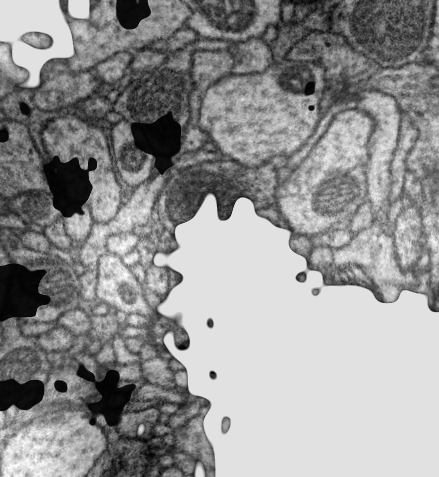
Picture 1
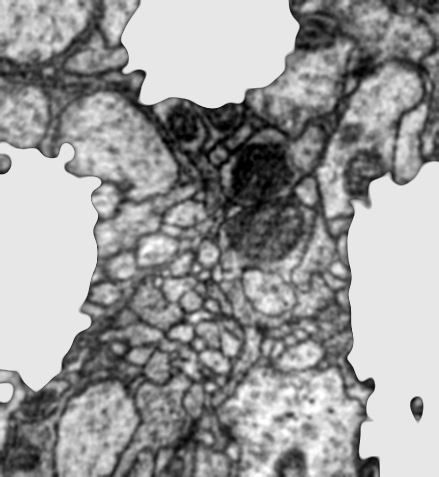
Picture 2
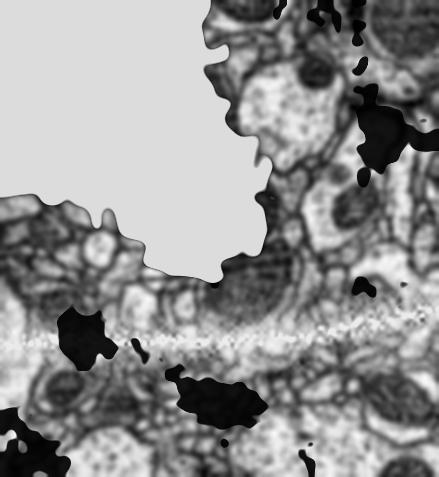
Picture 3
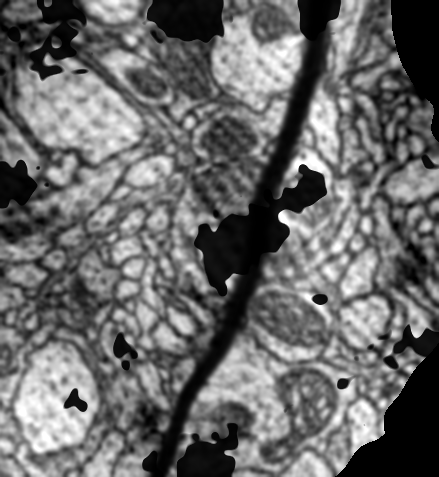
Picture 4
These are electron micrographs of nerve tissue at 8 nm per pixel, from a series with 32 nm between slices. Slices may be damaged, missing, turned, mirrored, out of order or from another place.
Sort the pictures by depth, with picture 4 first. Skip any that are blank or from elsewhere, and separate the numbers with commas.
4, 2, 3, 1

